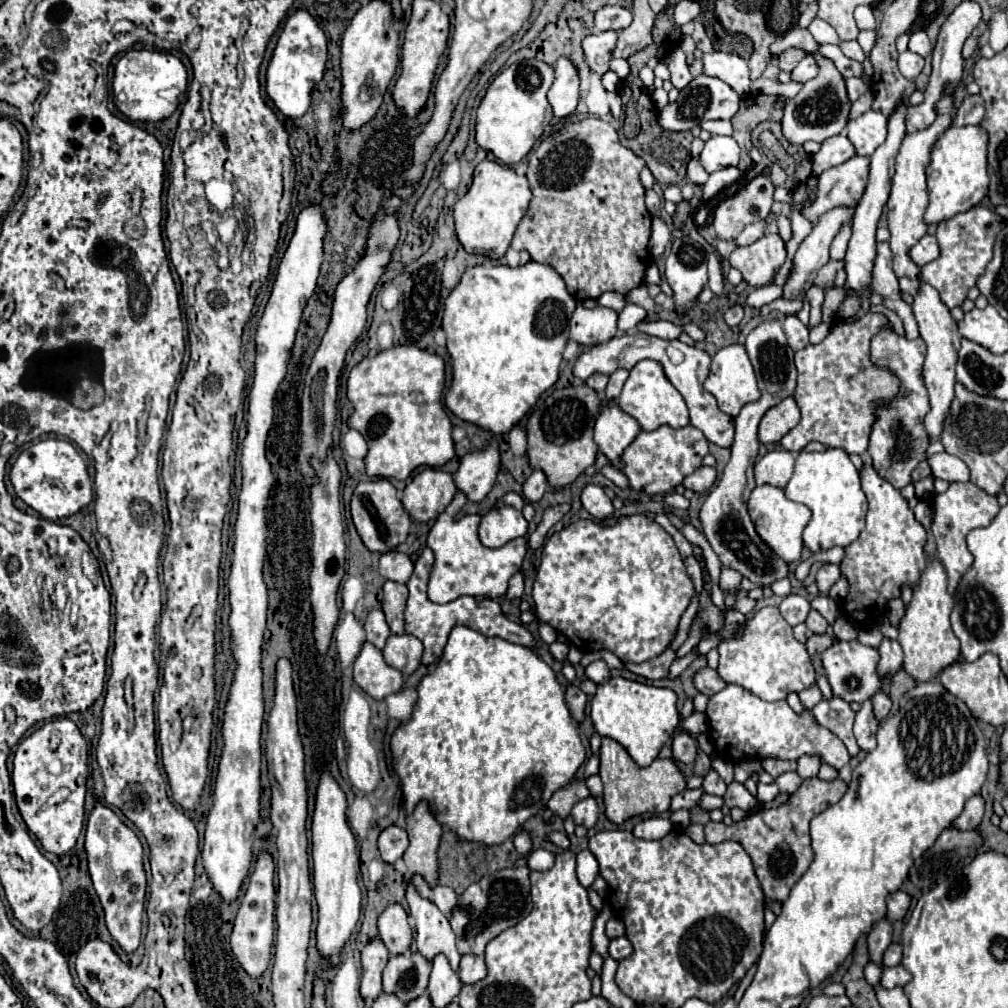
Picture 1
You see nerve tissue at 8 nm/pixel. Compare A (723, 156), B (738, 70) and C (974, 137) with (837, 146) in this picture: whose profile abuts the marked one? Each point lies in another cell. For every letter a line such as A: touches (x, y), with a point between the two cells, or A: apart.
A: apart
B: apart
C: apart

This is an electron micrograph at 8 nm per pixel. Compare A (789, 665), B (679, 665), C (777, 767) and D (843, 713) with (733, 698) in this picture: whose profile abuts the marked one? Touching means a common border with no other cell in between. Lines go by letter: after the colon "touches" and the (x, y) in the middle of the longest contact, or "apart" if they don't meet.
A: touches (755, 694)
B: apart
C: touches (780, 759)
D: touches (831, 732)

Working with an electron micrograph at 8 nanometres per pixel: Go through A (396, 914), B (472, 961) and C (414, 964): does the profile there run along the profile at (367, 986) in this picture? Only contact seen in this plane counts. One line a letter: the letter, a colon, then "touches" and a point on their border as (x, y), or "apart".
A: touches (385, 944)
B: apart
C: touches (382, 973)

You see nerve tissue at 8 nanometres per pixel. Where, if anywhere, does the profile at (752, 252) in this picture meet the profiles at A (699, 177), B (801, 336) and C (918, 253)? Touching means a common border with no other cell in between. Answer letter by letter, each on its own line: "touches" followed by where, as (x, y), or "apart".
A: apart
B: apart
C: apart

